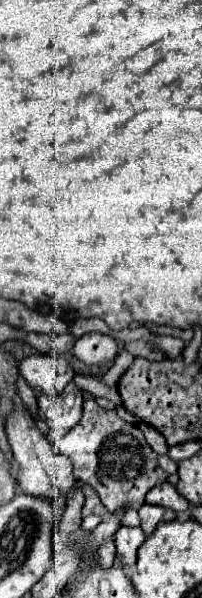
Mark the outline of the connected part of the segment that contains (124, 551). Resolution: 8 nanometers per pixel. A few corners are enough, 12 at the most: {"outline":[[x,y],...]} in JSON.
{"outline":[[121,527],[115,533],[117,559],[133,567],[137,549],[145,541],[139,527]]}

